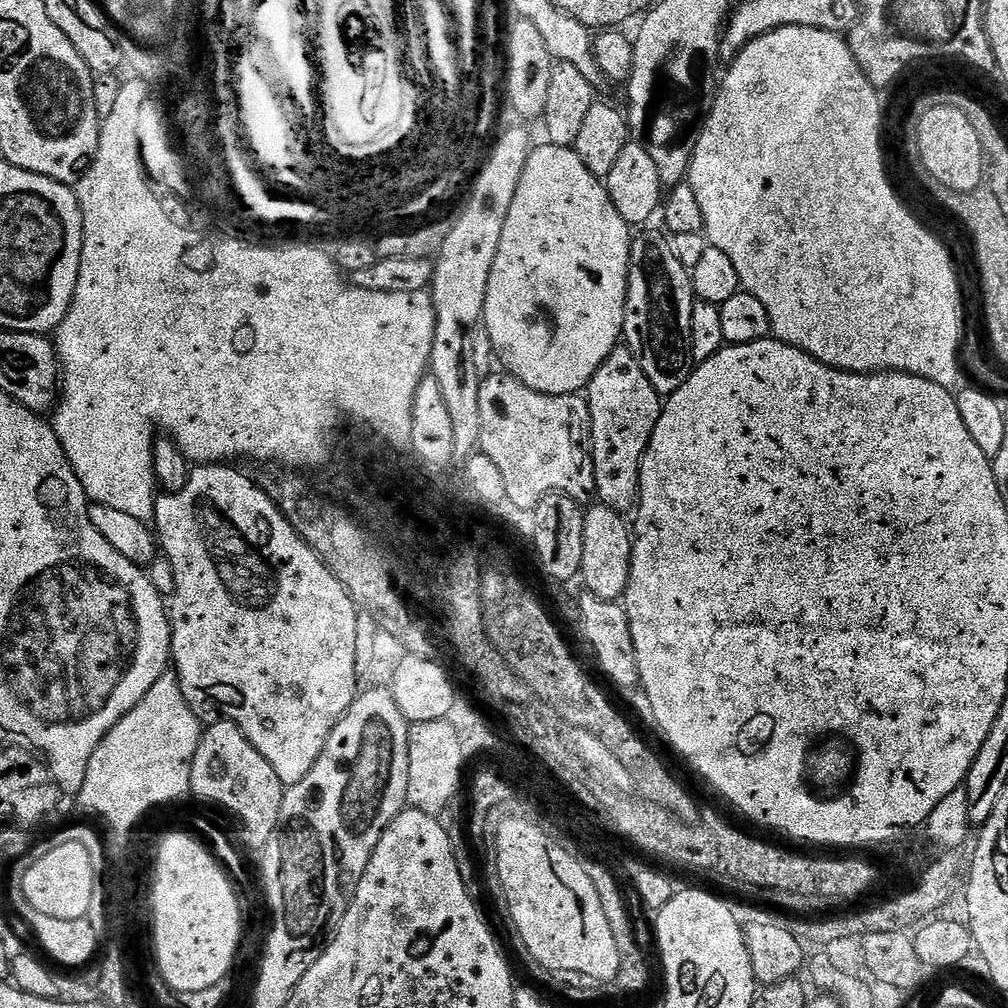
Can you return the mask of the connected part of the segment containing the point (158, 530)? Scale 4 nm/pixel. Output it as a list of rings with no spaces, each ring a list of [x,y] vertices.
[[[209,462],[193,467],[189,474],[189,481],[185,489],[172,495],[160,494],[156,498],[156,514],[154,517],[154,531],[158,537],[162,556],[168,559],[167,567],[172,573],[170,591],[170,623],[172,625],[171,663],[174,665],[174,675],[186,702],[194,710],[194,714],[201,718],[207,717],[207,712],[220,712],[225,720],[233,720],[246,734],[246,738],[274,766],[274,774],[285,786],[302,782],[306,774],[318,762],[318,754],[322,754],[322,746],[330,738],[334,726],[346,714],[346,710],[353,704],[358,695],[356,688],[358,626],[361,617],[358,615],[356,604],[350,594],[343,588],[338,578],[320,560],[319,554],[295,532],[280,508],[264,493],[255,479],[243,476],[236,466],[225,466],[220,462]]]

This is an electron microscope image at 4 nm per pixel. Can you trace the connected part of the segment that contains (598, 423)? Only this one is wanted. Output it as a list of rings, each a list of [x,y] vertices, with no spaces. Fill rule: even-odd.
[[[618,346],[612,351],[610,358],[602,362],[602,366],[588,383],[586,399],[592,419],[592,461],[596,479],[596,496],[599,503],[605,504],[616,512],[631,513],[637,507],[640,498],[640,467],[646,450],[650,446],[654,426],[658,426],[662,397],[654,390],[654,386],[650,386],[650,378],[642,374],[642,366],[638,366],[638,358],[634,358],[632,351],[626,346]]]

